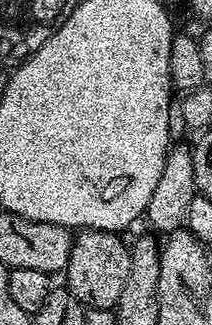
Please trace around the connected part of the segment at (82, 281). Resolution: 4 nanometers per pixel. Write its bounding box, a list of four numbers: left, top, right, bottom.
[65,230,131,309]

